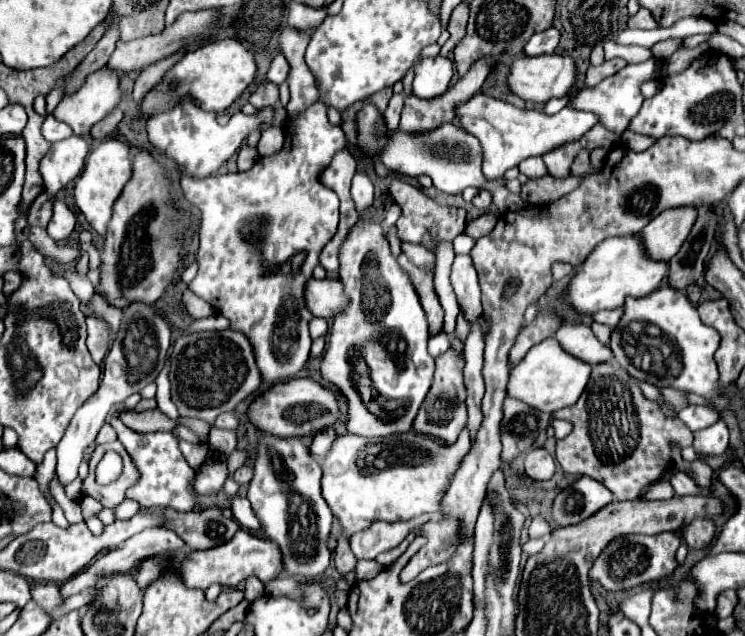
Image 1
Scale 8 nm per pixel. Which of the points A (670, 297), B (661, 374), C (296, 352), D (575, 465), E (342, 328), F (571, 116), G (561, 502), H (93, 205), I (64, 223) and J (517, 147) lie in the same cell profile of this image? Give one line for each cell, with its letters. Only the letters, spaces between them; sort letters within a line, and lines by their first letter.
A B
C
D
E
F J
G
H
I

